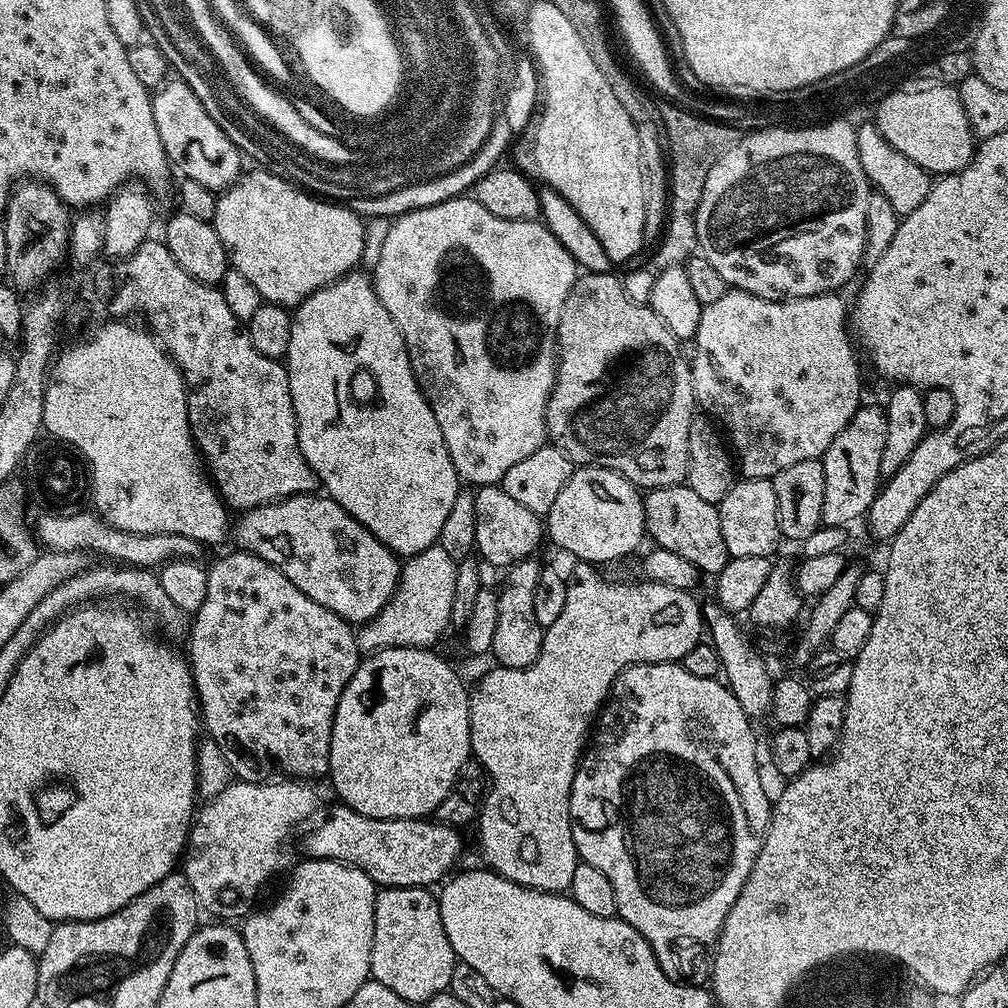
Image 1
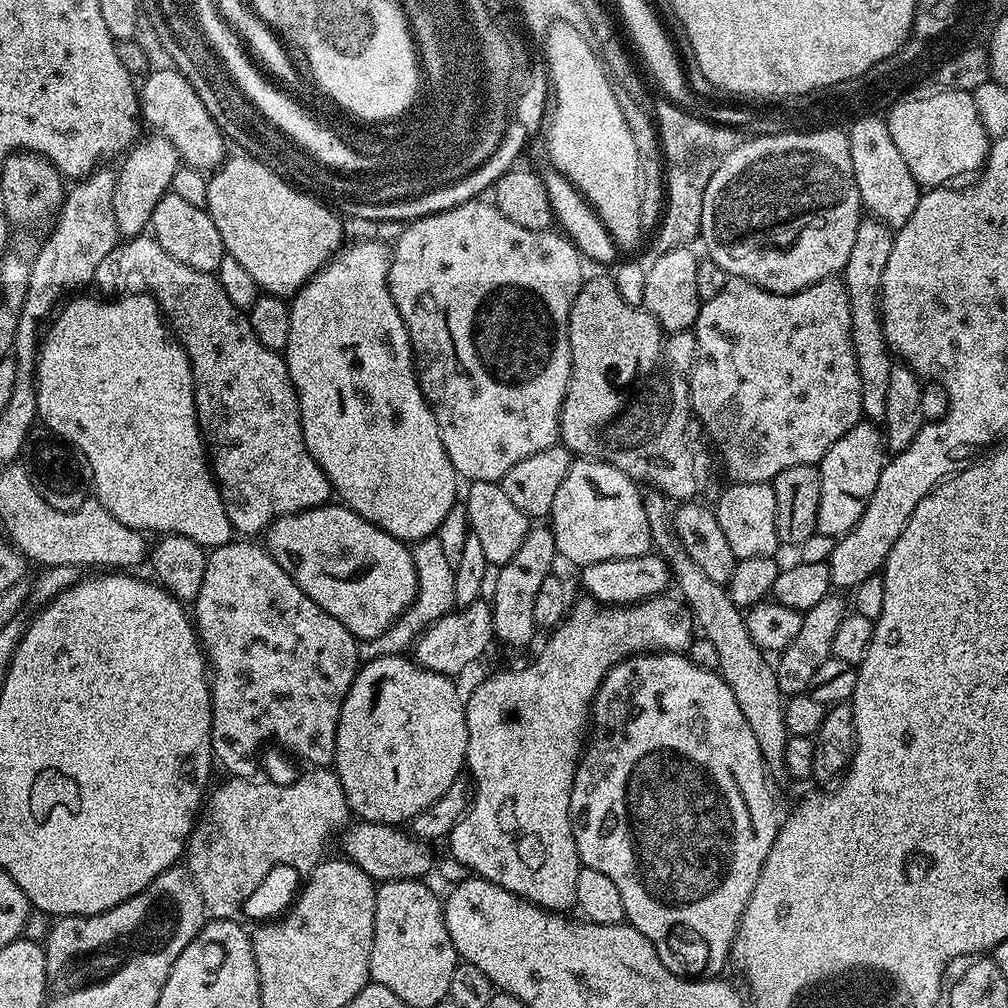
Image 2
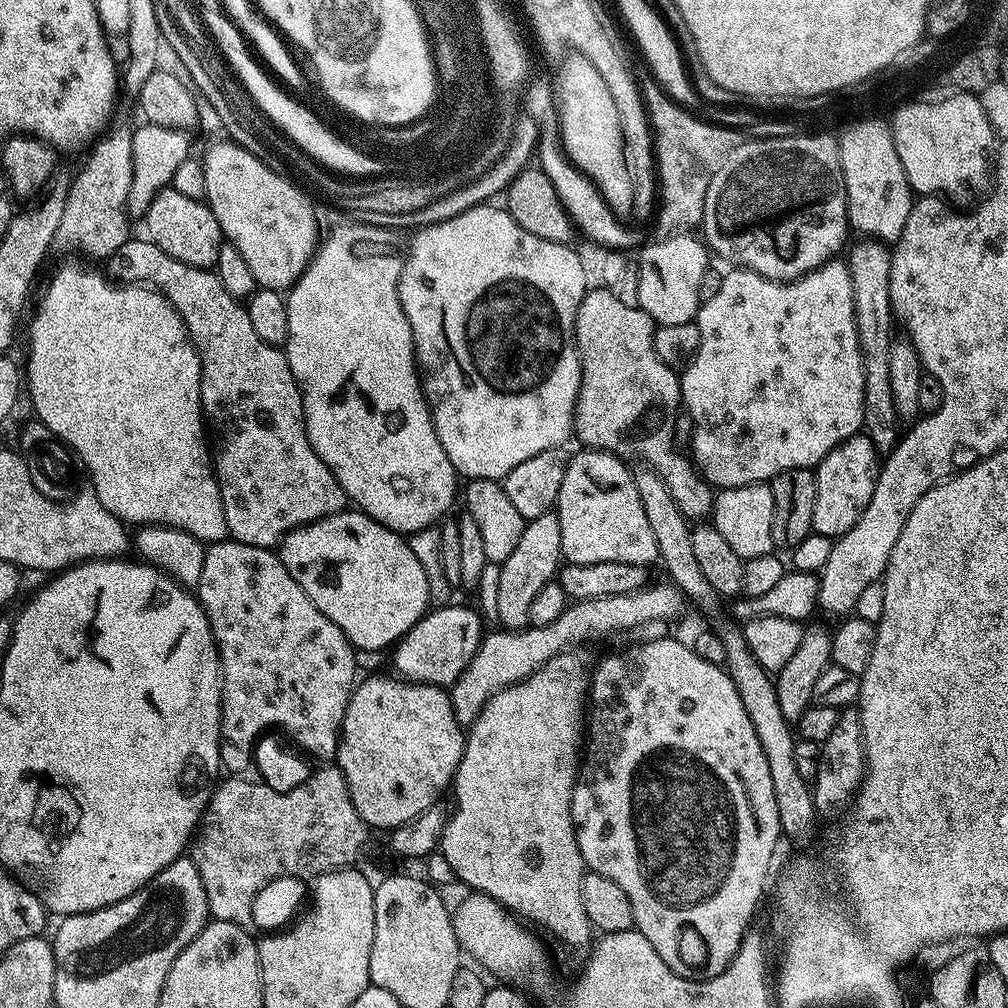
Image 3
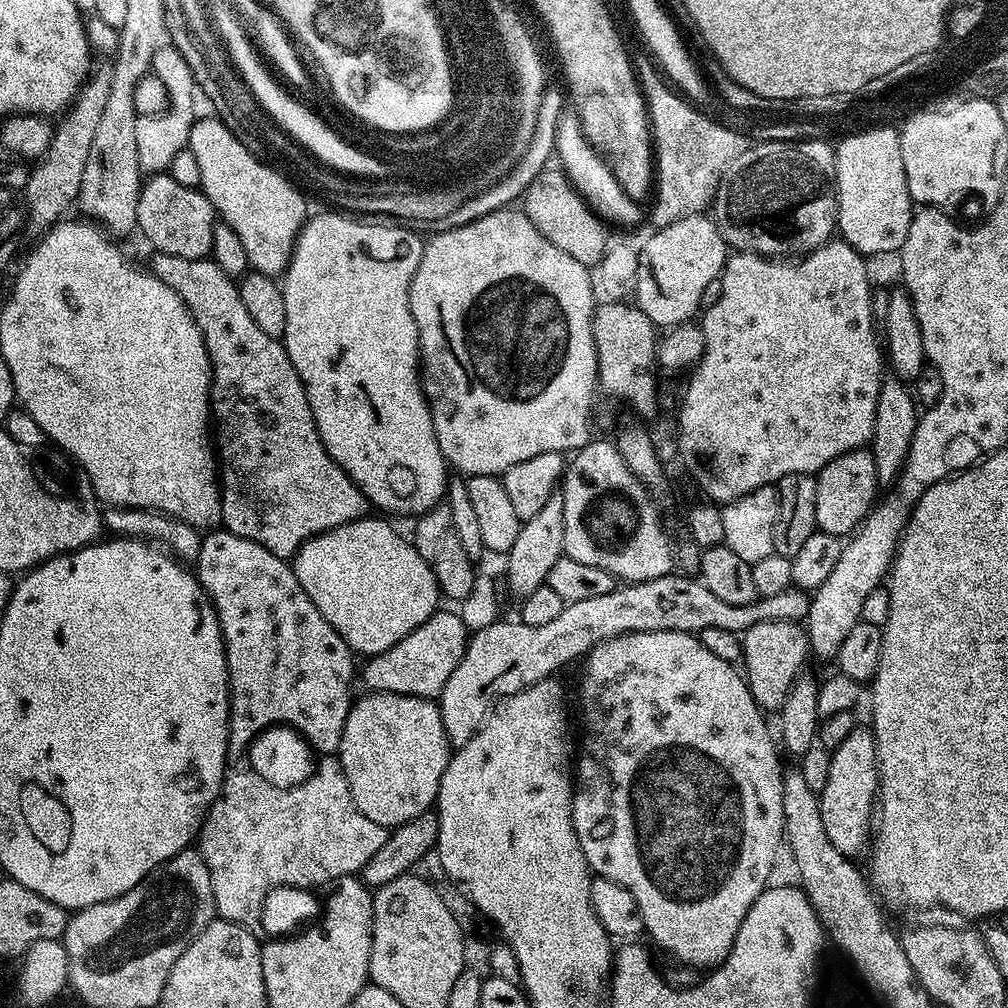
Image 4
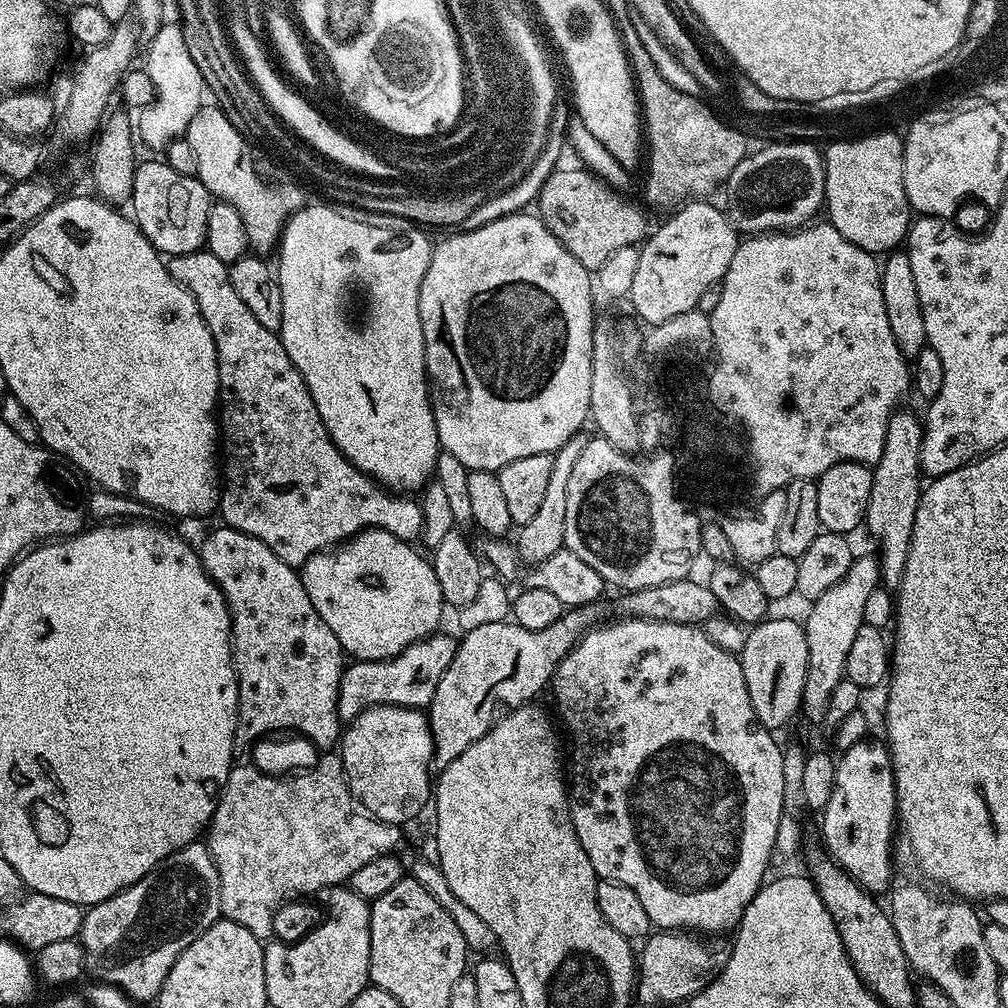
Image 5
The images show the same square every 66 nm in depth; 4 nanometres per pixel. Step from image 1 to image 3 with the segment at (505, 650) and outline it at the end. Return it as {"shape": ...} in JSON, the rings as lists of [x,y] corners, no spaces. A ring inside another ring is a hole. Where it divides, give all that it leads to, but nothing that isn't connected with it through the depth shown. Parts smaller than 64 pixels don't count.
{"shape":[[[555,511],[527,521],[522,530],[522,538],[518,538],[518,546],[514,546],[510,558],[506,558],[500,565],[497,621],[508,630],[529,627],[530,605],[534,603],[534,598],[538,595],[538,590],[542,590],[542,586],[551,584],[557,579],[561,567],[562,526],[558,522]]]}

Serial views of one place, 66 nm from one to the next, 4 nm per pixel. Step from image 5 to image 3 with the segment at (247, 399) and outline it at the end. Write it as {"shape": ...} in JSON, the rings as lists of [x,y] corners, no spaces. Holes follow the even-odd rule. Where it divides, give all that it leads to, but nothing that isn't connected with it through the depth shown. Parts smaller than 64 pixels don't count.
{"shape":[[[129,238],[115,255],[109,257],[106,266],[112,270],[125,270],[130,275],[127,277],[143,280],[147,287],[163,294],[174,310],[178,310],[192,345],[196,347],[200,359],[200,405],[214,445],[214,471],[220,483],[229,537],[250,546],[275,549],[285,533],[335,512],[345,511],[349,503],[347,494],[326,462],[322,462],[310,446],[302,394],[288,365],[287,355],[277,345],[267,344],[258,338],[254,325],[250,323],[247,307],[235,300],[226,286],[222,286],[215,271],[186,266],[186,262],[170,258],[166,250],[147,238]]]}

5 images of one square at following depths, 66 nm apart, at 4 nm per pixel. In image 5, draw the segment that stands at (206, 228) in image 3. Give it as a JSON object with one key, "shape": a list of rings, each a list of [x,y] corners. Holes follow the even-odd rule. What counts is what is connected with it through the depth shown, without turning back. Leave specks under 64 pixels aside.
{"shape":[[[160,158],[148,160],[145,164],[144,161],[137,163],[130,216],[144,237],[165,257],[199,252],[205,247],[206,214],[213,202],[199,176],[178,174],[178,170],[170,170],[170,166]]]}

